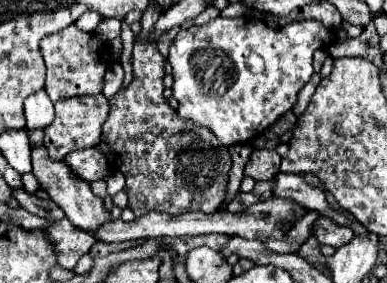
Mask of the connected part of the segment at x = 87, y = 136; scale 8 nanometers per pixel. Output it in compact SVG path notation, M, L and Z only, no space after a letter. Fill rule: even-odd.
M102 93L62 99L62 101L56 101L54 107L56 107L56 119L46 127L46 135L44 135L44 147L48 149L50 159L58 161L58 159L64 159L70 151L88 149L100 143L102 125L108 119L108 111L110 111L110 103Z

